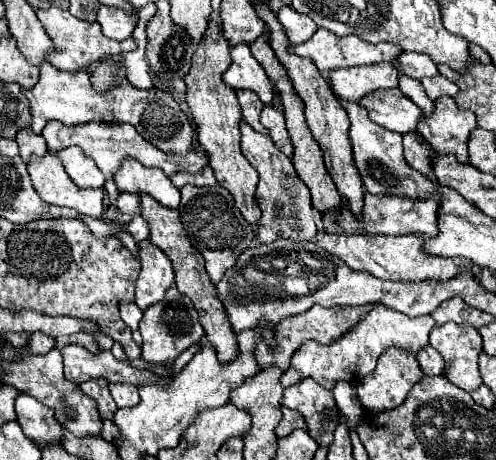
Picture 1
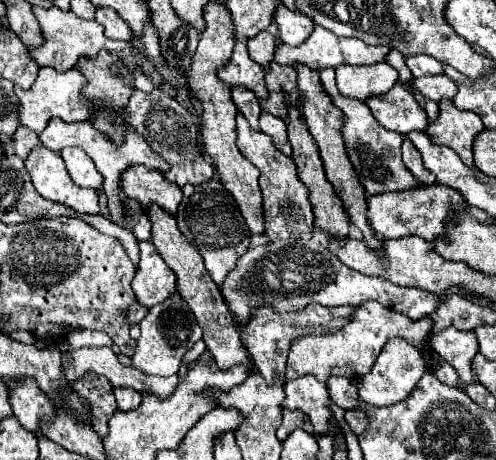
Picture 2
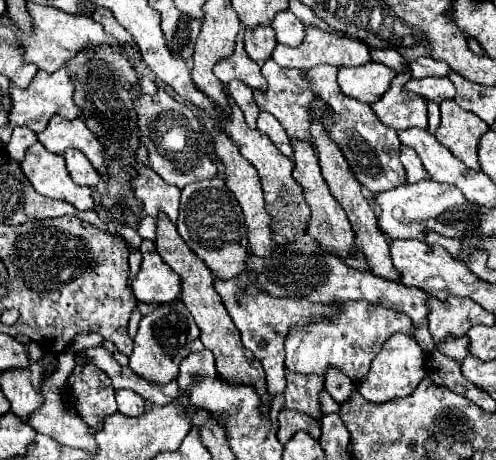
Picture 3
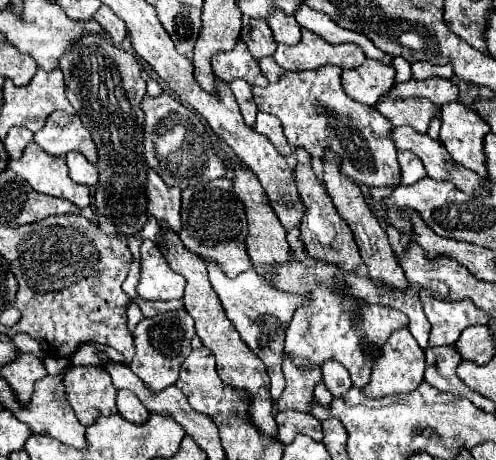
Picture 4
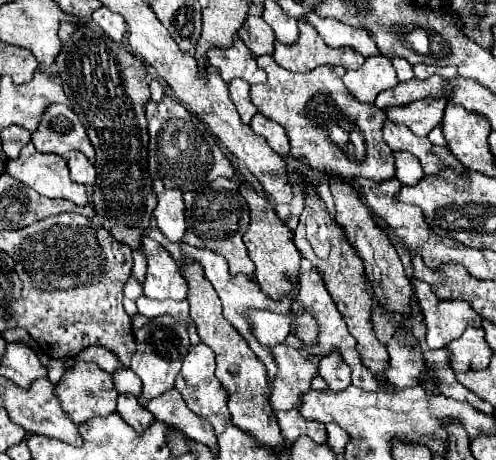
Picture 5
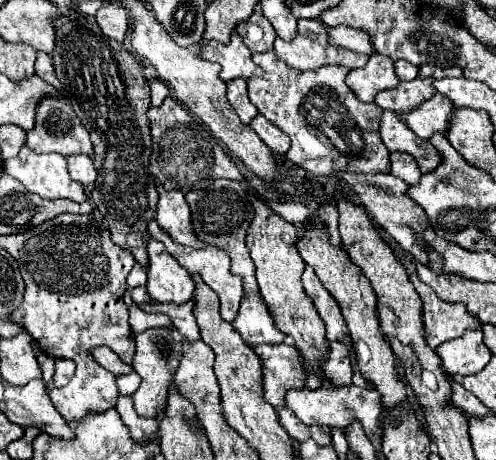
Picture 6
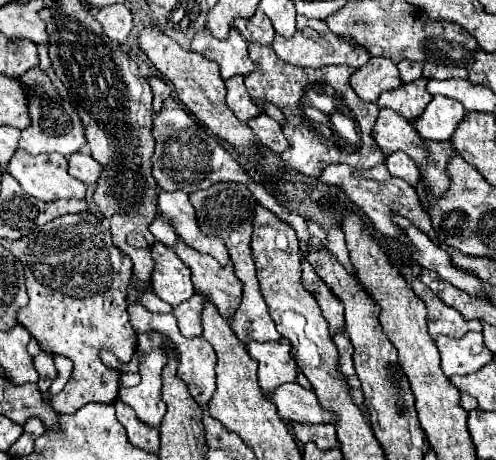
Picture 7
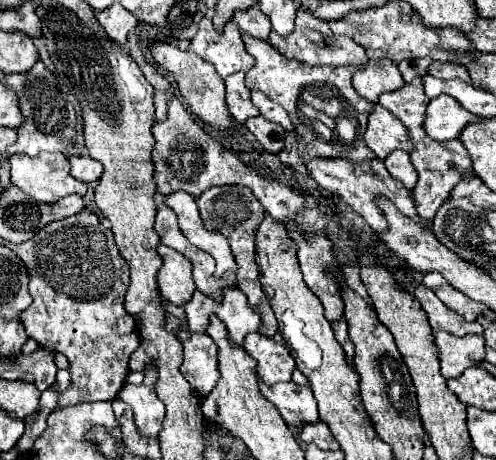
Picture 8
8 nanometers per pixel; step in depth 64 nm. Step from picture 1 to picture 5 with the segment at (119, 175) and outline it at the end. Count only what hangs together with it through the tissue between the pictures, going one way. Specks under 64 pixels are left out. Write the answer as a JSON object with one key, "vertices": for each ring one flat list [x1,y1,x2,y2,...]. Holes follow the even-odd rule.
{"vertices":[[154,180,154,194,156,194,156,208,154,218,158,222,158,228,162,234,172,242,182,242,182,236,186,232,186,220,184,220,184,202,182,192,178,188,168,190,164,188,162,180]]}

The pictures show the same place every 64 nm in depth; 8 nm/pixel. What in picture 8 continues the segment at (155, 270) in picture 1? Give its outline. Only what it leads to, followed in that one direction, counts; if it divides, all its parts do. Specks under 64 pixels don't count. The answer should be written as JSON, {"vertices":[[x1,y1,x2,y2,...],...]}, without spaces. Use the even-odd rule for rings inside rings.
{"vertices":[[164,244,158,246,158,254,162,258,162,268,156,274,158,292,170,304,182,306,196,290,192,280,192,264,180,252]]}

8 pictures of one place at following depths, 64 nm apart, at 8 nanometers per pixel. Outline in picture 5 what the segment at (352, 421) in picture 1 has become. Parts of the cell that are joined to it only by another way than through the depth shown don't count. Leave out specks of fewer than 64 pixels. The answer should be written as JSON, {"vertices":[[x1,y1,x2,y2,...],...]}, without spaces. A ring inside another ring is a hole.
{"vertices":[[332,352,330,356,320,360,318,374,326,380,326,384,332,392,340,392,350,386,350,368,348,368,348,364,344,364,340,360,338,352]]}

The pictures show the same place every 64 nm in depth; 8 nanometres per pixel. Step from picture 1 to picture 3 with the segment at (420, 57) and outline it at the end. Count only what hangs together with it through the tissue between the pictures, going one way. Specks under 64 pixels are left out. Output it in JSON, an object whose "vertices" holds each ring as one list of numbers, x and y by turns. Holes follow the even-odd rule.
{"vertices":[[420,56,412,62,408,62,408,68,412,72,412,78,426,78,426,76,448,76,448,64,442,64,434,58]]}

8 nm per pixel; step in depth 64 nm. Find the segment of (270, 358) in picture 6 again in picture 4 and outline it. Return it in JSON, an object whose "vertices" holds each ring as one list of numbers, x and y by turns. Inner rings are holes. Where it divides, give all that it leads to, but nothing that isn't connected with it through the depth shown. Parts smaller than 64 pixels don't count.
{"vertices":[[284,360,284,378,286,378,286,388,282,396,276,400,278,410,300,410,300,412,310,412,310,404,314,402,314,388,316,384,322,382,322,372,320,368,310,368,310,370,300,370,292,364,292,360]]}

